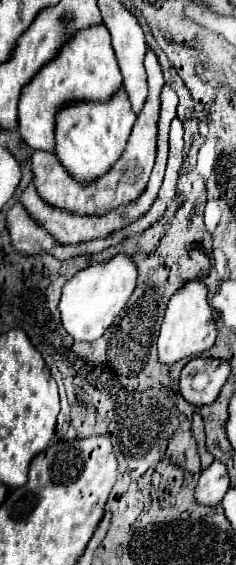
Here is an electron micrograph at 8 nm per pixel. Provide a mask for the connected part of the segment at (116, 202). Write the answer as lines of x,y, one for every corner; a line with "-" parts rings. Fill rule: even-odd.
148,48
146,50
146,58
144,58
144,68
146,68
146,82
148,82
148,98
144,102
144,108
140,110
130,138
126,142
126,148
122,152
122,156
116,160
116,164
100,178
92,180
92,182
78,182
76,178
72,178
66,168
58,162
54,152
46,152
46,150
34,150
32,154
32,172
34,172
34,186
38,190
38,194
52,206
68,210
68,212
76,212
76,214
86,214
86,216
102,216
108,210
122,206
124,202
132,202
134,198
138,198
138,194
142,194
142,190
146,188
150,170
154,166
154,134
156,134
156,120
158,120
158,104
160,104
160,90
164,86
164,78
162,78
162,70
160,64
154,56
154,52

